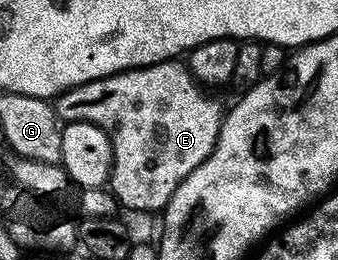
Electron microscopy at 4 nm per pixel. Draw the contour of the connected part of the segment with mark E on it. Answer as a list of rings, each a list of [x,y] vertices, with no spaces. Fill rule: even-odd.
[[[176,59],[81,83],[60,93],[53,104],[60,121],[84,121],[105,131],[113,151],[109,189],[115,194],[116,202],[135,213],[158,214],[171,202],[173,191],[177,191],[179,184],[211,154],[217,143],[224,114],[221,109],[219,113],[218,103],[207,93],[210,92],[196,81],[186,64]]]

